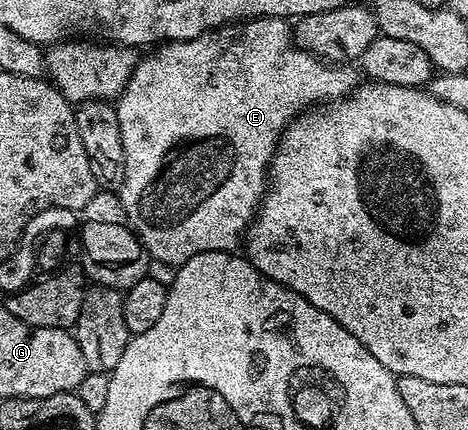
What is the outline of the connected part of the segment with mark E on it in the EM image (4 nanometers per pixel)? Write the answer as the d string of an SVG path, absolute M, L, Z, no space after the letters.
M260 17L259 19L239 21L225 27L216 27L213 31L206 31L195 39L167 41L155 46L146 54L139 58L124 93L116 100L120 137L124 141L124 157L126 158L126 176L120 192L122 208L126 210L126 218L130 226L134 228L134 234L141 239L150 259L181 265L200 253L237 252L243 246L246 233L249 231L251 223L254 222L254 216L262 206L262 196L268 190L268 168L271 161L274 160L274 151L278 147L278 142L282 140L283 131L299 115L309 112L319 105L325 105L349 95L359 86L359 72L355 68L355 72L350 68L353 66L327 63L325 59L315 57L311 51L300 49L294 43L291 24L280 17Z

